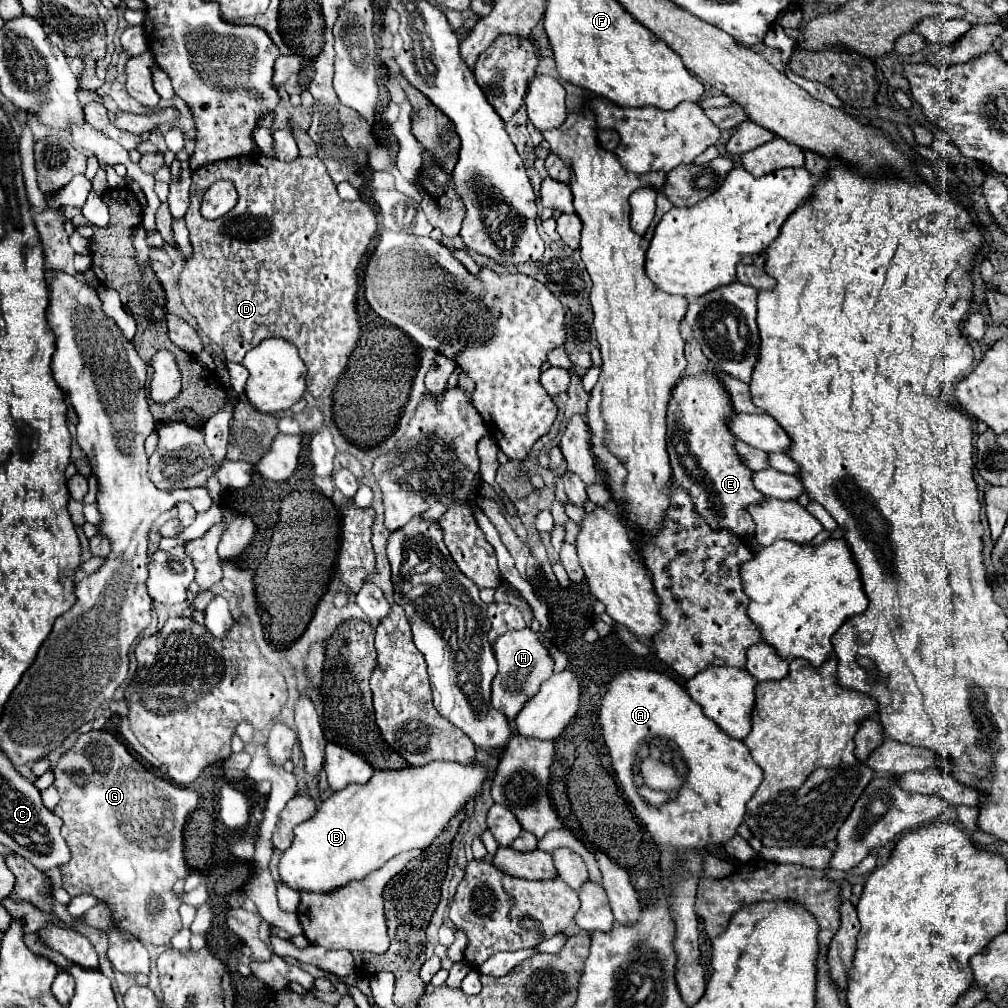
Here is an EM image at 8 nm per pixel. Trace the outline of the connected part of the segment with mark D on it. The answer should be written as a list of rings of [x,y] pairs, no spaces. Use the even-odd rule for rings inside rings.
[[[252,153],[222,159],[192,171],[186,227],[194,255],[186,259],[180,273],[180,295],[188,313],[196,317],[202,333],[224,351],[226,361],[234,363],[242,363],[244,355],[268,337],[282,337],[294,343],[300,351],[300,359],[308,367],[308,391],[318,397],[344,373],[360,339],[362,321],[356,311],[356,269],[376,235],[374,209],[362,199],[342,201],[336,193],[336,183],[328,177],[324,163],[316,155],[298,155],[294,161],[284,163]],[[220,179],[234,183],[238,203],[220,219],[208,221],[200,215],[202,197],[210,183]]]

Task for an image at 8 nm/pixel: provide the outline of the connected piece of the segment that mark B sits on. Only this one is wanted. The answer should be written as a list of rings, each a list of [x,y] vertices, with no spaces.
[[[430,761],[428,765],[422,765],[422,767],[404,767],[404,769],[398,769],[398,771],[376,771],[374,777],[366,783],[366,785],[348,785],[344,787],[342,791],[336,791],[332,797],[328,797],[320,809],[316,811],[316,815],[312,819],[308,819],[306,823],[298,825],[294,829],[294,843],[290,849],[284,851],[282,859],[280,859],[280,881],[288,883],[292,889],[302,889],[302,891],[318,891],[318,893],[326,893],[326,891],[332,891],[334,887],[342,887],[350,881],[358,881],[362,877],[366,877],[370,871],[376,871],[378,867],[382,867],[382,863],[386,863],[390,857],[402,853],[402,851],[410,851],[410,849],[426,849],[450,823],[450,819],[454,819],[462,809],[464,805],[468,805],[472,799],[480,797],[482,795],[482,787],[484,787],[484,781],[492,777],[490,775],[490,769],[484,765],[484,763],[478,763],[478,761],[472,761],[472,763],[458,763],[458,761]]]

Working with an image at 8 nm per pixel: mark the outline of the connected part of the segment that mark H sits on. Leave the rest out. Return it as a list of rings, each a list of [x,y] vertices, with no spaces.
[[[524,627],[520,631],[510,631],[500,635],[492,645],[494,657],[498,661],[498,673],[492,681],[492,707],[498,709],[508,717],[508,721],[514,721],[516,715],[522,711],[526,701],[534,697],[540,689],[540,685],[552,675],[554,661],[548,653],[548,649],[540,643],[538,633],[530,627]]]

